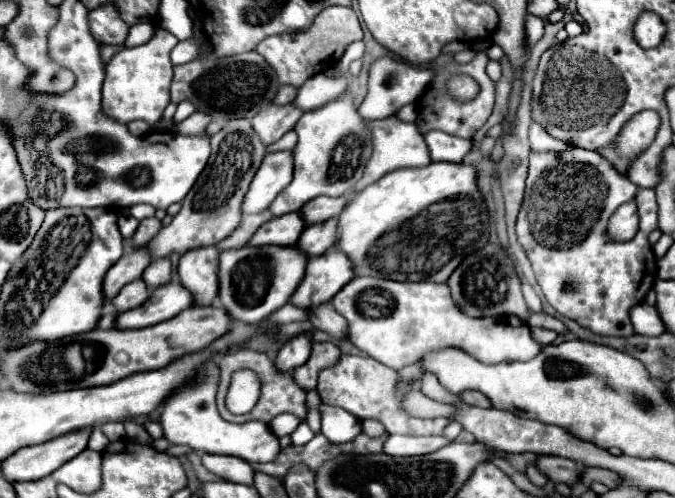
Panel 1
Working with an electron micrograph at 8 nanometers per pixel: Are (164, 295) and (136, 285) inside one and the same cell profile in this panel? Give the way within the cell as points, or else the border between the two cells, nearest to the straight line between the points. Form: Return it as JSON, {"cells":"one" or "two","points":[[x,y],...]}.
{"cells":"two","points":[[118,313],[126,312],[130,309],[141,307],[141,304],[144,304],[145,300],[148,300],[151,290]]}

